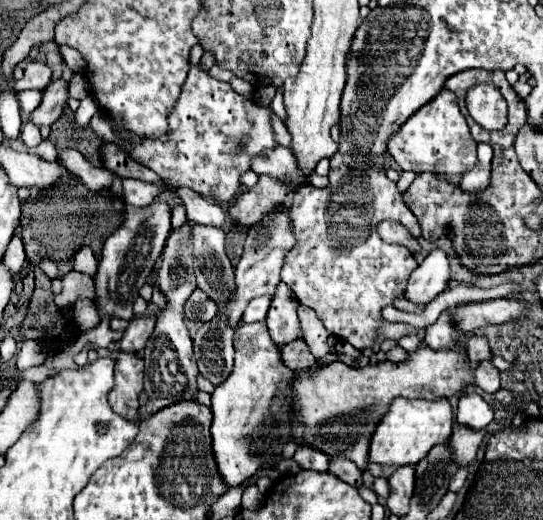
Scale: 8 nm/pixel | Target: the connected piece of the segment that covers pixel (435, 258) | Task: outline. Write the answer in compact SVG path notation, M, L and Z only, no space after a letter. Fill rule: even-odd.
M434 250L410 276L404 298L416 306L430 304L438 294L446 290L450 276L448 256L442 250Z

